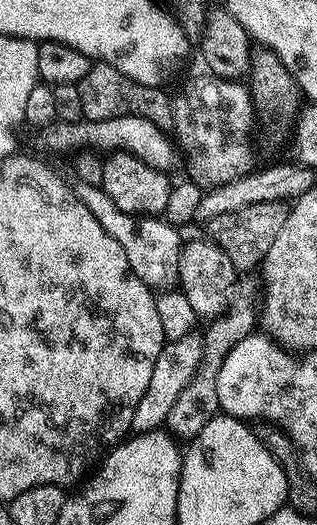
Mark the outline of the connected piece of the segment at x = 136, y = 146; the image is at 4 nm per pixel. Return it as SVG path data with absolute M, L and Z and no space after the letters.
M116 116L115 118L103 118L102 120L86 120L84 118L75 122L57 120L52 126L46 127L45 144L53 152L71 152L77 154L89 149L98 154L112 154L126 152L143 162L147 166L169 170L173 164L173 150L175 144L167 135L166 129L161 128L155 122L151 122L142 116Z

